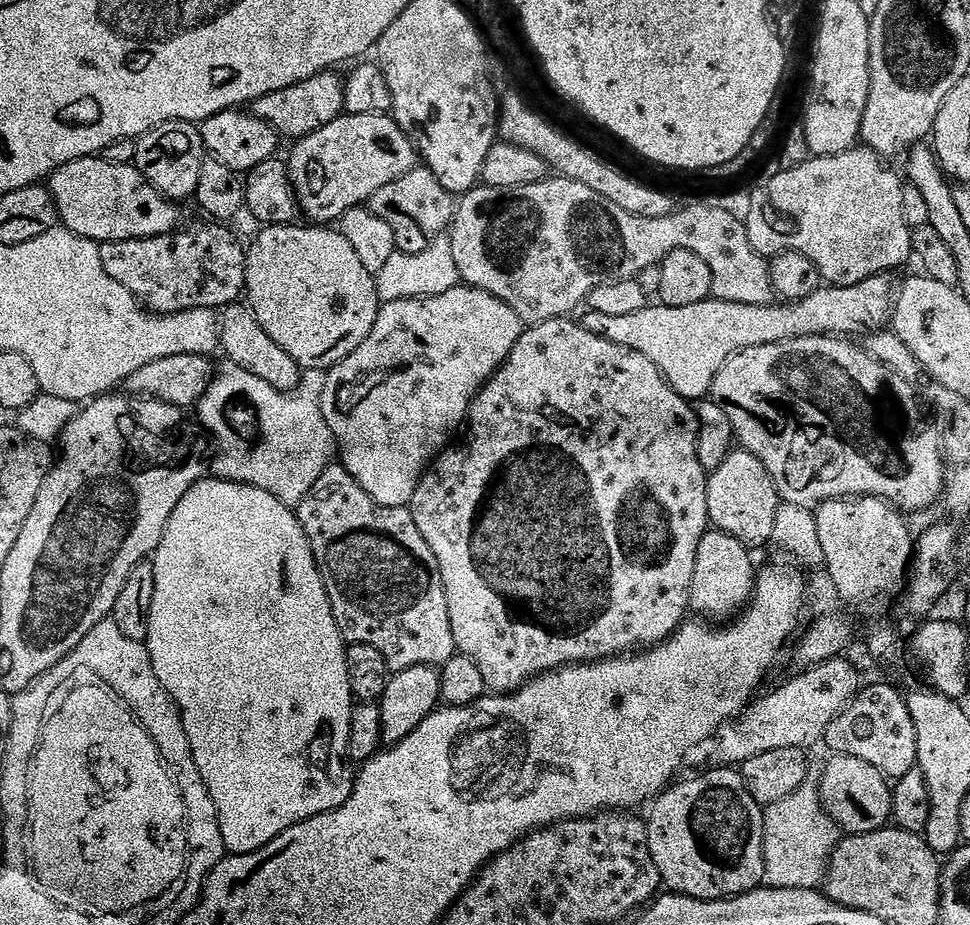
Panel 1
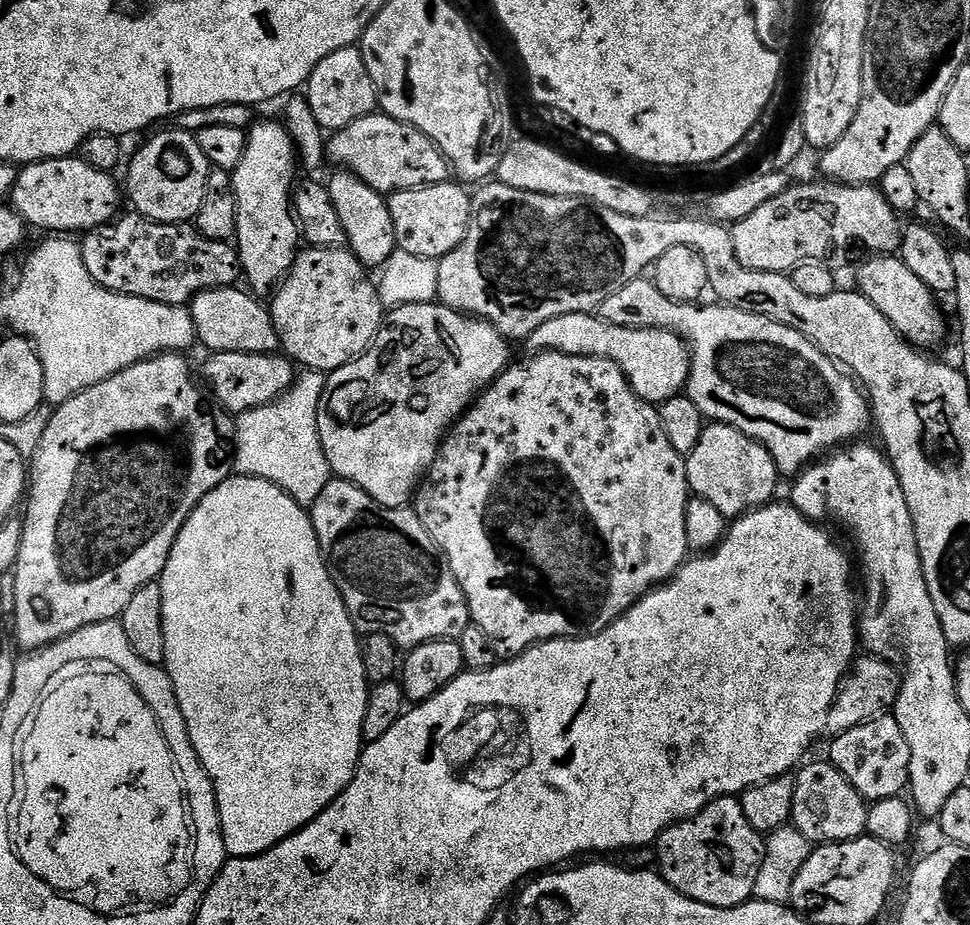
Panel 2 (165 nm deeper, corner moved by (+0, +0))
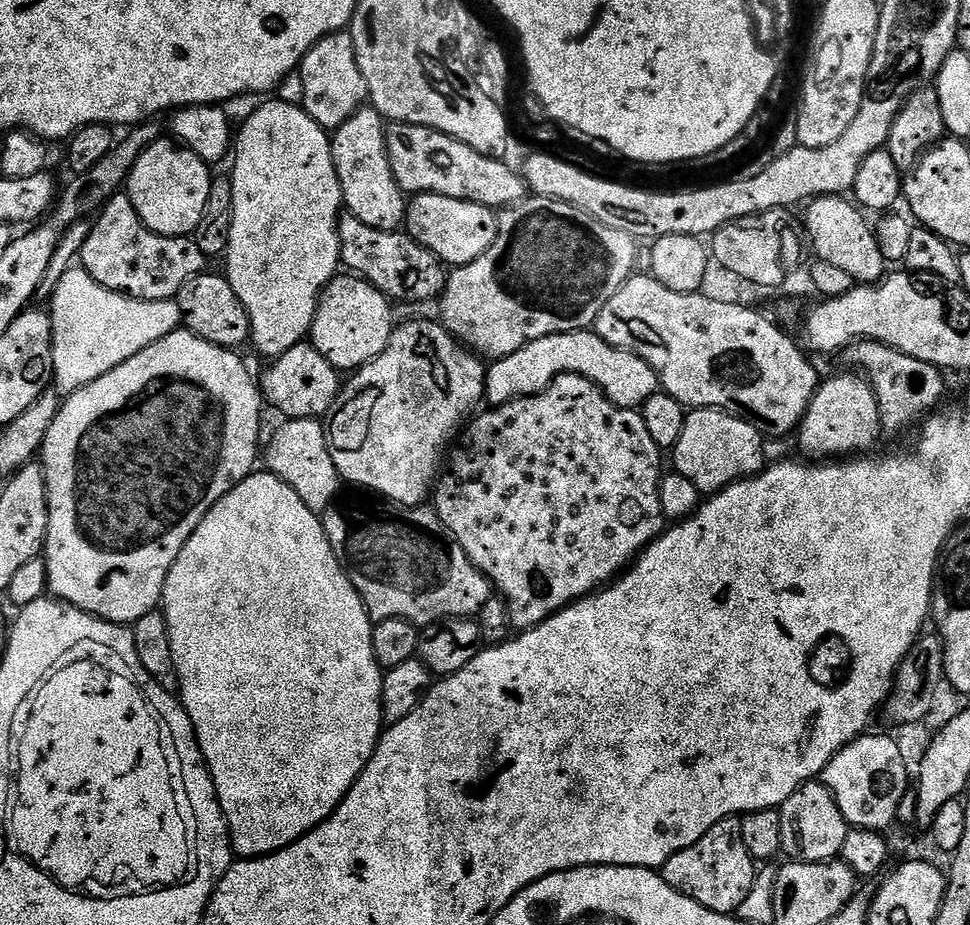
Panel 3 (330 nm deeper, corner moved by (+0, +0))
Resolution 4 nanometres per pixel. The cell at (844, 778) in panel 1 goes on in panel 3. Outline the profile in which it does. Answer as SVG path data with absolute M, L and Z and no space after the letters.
M823 782L803 784L797 792L790 794L790 798L786 798L778 811L782 818L780 851L785 857L788 855L789 861L820 864L823 860L835 860L839 857L850 826L846 818L842 818L842 810L838 810L834 794L830 794Z

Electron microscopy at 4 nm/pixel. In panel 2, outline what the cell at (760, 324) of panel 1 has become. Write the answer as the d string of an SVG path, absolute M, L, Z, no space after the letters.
M590 312L550 318L550 322L542 322L542 326L528 336L526 344L532 347L533 353L561 352L606 358L623 370L639 400L657 406L681 395L687 389L688 375L692 373L692 353L676 332L667 332L664 328L623 328Z

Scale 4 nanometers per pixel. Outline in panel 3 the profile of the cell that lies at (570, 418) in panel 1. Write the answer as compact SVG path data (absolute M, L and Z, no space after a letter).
M559 376L554 378L554 382L550 382L550 386L546 386L546 390L538 394L497 404L487 410L489 412L482 413L480 417L477 415L455 441L447 457L446 467L434 488L434 500L436 496L434 507L446 530L456 539L458 546L466 550L472 565L483 576L488 577L493 589L507 602L511 627L516 630L527 630L536 628L543 620L549 620L569 604L575 604L577 600L593 595L601 586L615 581L636 557L661 535L666 524L664 511L660 505L662 449L654 442L654 438L650 438L650 430L646 430L646 422L639 411L619 408L604 397L604 392L597 384L584 376Z

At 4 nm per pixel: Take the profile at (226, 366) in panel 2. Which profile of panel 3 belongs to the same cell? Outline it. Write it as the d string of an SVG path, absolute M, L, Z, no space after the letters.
M311 343L294 346L269 364L272 365L258 376L258 387L263 399L267 403L269 400L281 412L281 417L290 420L320 420L333 411L342 376L337 368L326 362L326 358L322 358L322 354L318 354Z

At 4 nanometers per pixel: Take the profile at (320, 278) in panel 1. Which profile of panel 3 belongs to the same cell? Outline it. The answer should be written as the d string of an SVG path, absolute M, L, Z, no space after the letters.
M338 274L324 287L310 333L313 348L341 373L351 374L376 360L392 337L394 321L387 296L355 274Z

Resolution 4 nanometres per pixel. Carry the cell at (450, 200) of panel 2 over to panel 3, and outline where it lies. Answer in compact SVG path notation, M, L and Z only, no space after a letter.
M421 192L411 197L406 208L406 231L413 236L426 250L430 250L446 266L458 269L464 264L474 262L494 246L494 238L500 229L497 213L493 209L482 206L478 202L446 198L433 192Z

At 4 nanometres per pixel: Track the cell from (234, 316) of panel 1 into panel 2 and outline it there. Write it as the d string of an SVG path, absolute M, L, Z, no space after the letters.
M243 287L215 288L200 292L190 302L190 311L196 327L196 339L213 352L249 352L250 354L273 354L281 351L280 339L274 330L271 311L264 308L251 291Z

